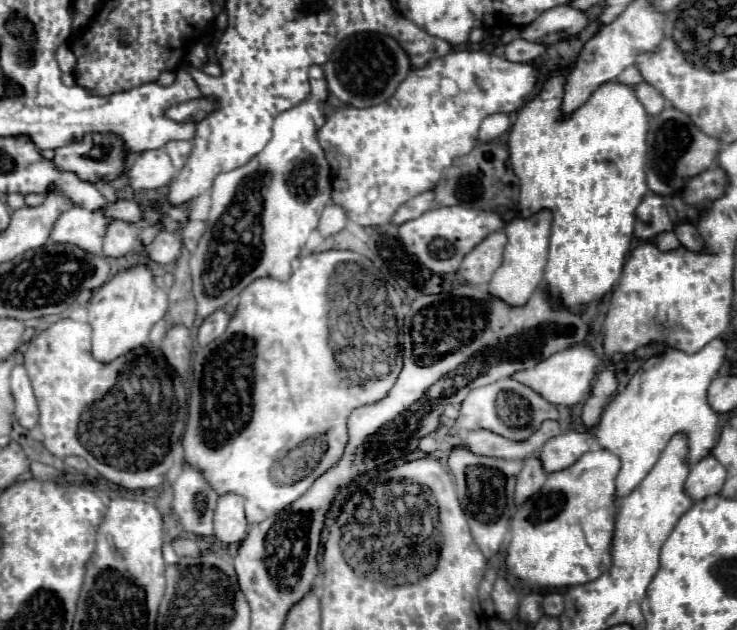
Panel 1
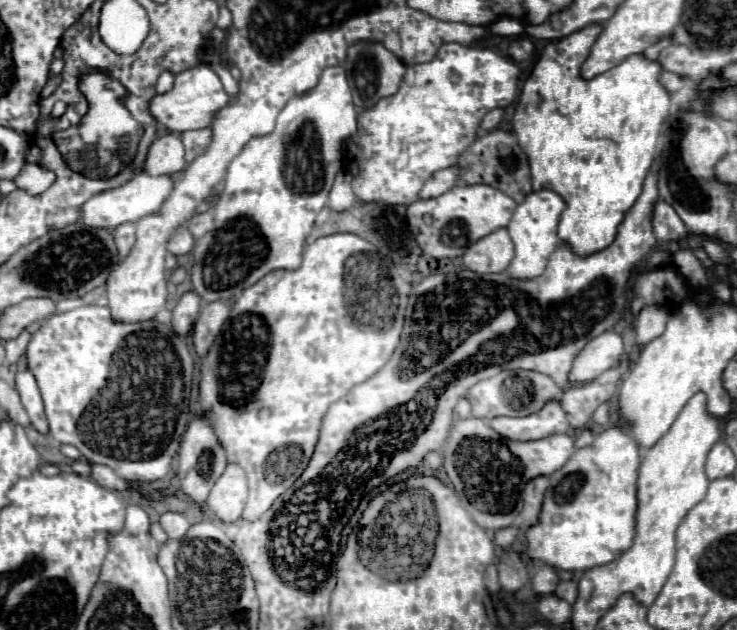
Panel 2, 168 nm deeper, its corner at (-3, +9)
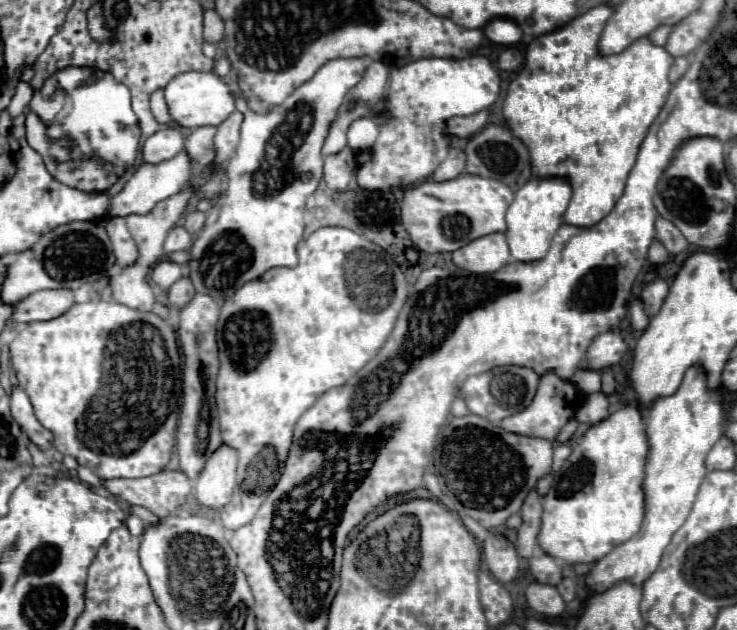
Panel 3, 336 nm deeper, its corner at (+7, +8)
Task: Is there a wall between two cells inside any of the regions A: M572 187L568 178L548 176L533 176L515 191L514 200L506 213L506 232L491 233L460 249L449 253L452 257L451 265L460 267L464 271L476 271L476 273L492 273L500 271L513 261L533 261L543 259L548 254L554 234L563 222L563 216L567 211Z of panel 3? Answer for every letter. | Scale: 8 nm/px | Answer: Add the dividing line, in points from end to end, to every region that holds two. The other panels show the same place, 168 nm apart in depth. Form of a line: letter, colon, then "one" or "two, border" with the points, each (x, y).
A: two, border (505, 232), (506, 242), (513, 260)

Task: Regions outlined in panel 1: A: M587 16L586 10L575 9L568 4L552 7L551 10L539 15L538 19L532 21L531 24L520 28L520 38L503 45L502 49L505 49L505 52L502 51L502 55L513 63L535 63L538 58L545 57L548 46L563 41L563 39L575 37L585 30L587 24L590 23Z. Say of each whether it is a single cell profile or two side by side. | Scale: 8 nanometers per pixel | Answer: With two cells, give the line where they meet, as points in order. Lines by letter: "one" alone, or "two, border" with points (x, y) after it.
A: two, border (520, 38), (541, 42), (547, 46)

